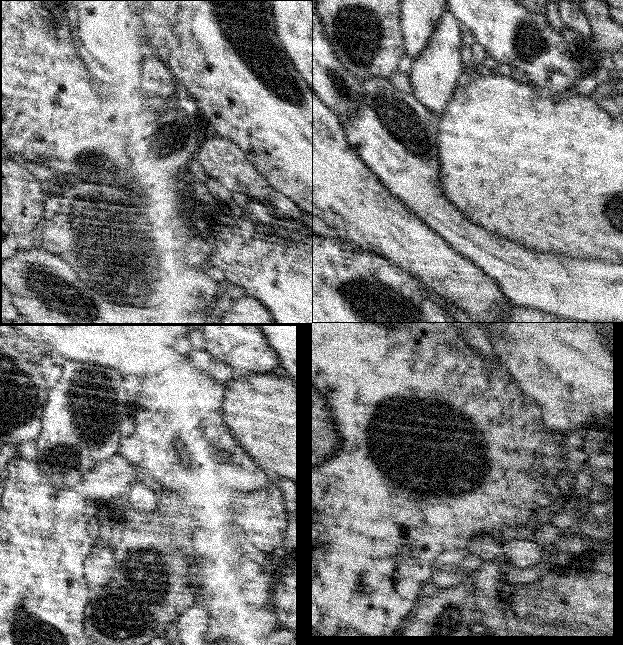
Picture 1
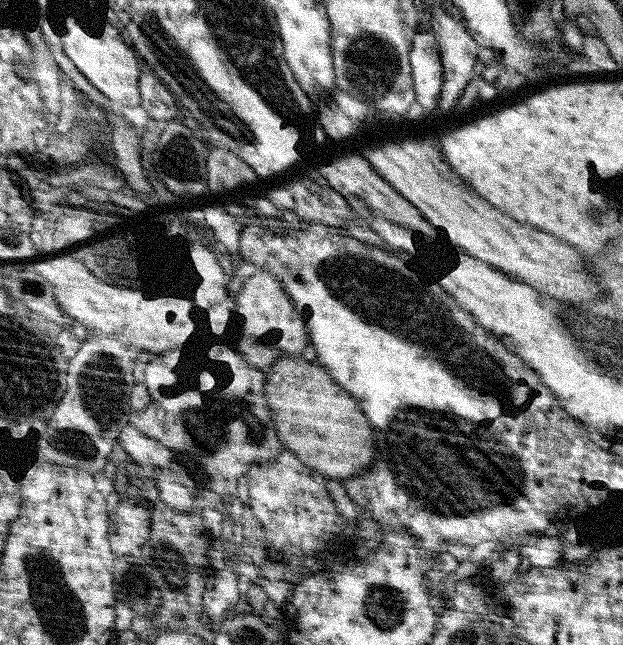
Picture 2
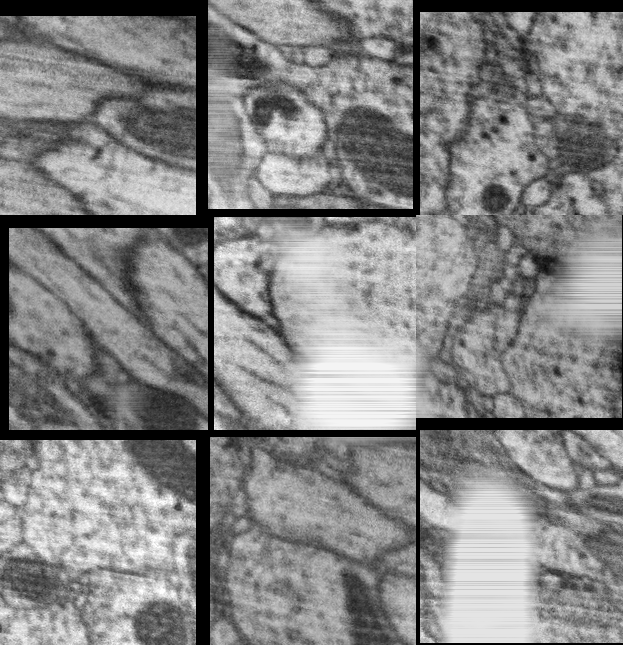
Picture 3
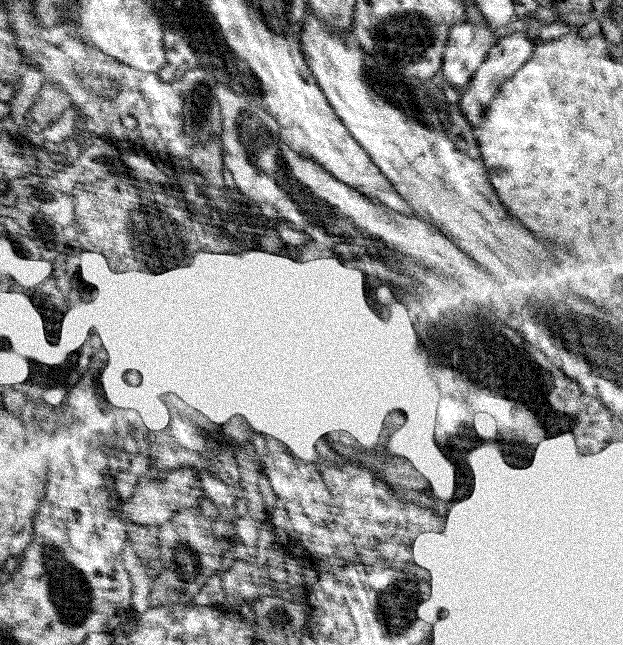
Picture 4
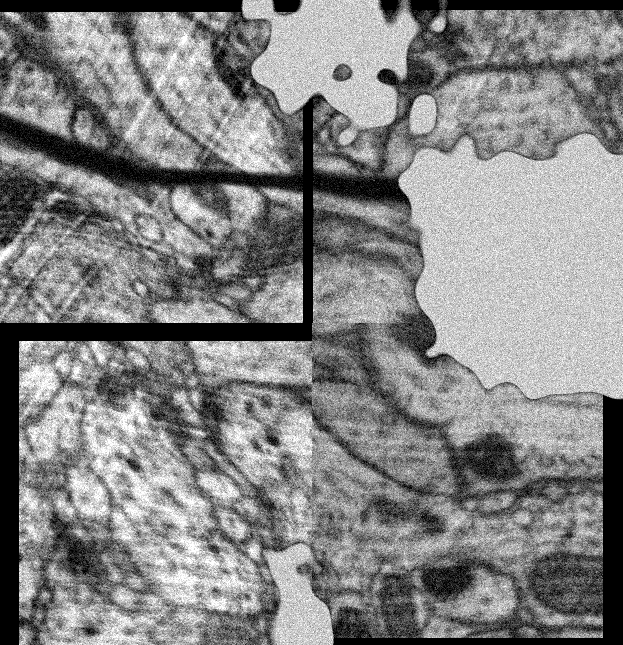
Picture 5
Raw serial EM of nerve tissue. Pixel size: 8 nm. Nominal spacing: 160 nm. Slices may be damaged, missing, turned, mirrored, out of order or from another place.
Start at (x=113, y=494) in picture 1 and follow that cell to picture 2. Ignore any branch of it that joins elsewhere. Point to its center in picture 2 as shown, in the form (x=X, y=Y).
(x=143, y=450)

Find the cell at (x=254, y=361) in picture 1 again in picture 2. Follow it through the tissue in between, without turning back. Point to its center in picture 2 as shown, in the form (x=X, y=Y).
(x=265, y=310)

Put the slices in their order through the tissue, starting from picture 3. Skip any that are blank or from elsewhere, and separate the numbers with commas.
3, 5, 4, 2, 1

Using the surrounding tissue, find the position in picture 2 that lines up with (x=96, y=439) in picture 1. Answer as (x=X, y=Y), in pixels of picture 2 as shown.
(x=106, y=418)

